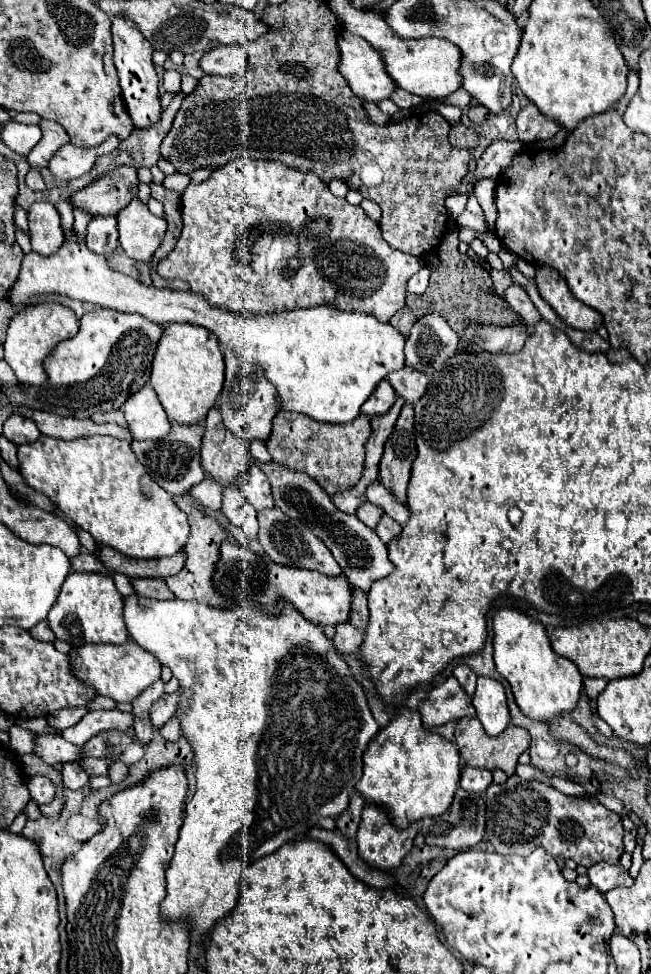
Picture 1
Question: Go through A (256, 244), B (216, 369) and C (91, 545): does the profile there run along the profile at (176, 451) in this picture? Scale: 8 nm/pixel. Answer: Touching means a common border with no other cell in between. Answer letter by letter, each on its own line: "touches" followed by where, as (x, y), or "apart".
A: apart
B: touches (186, 423)
C: apart

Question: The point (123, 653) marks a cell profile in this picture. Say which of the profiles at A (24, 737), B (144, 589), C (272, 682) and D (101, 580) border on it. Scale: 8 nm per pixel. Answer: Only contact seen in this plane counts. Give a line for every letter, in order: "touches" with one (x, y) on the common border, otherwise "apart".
A: apart
B: apart
C: touches (146, 649)
D: touches (101, 642)

